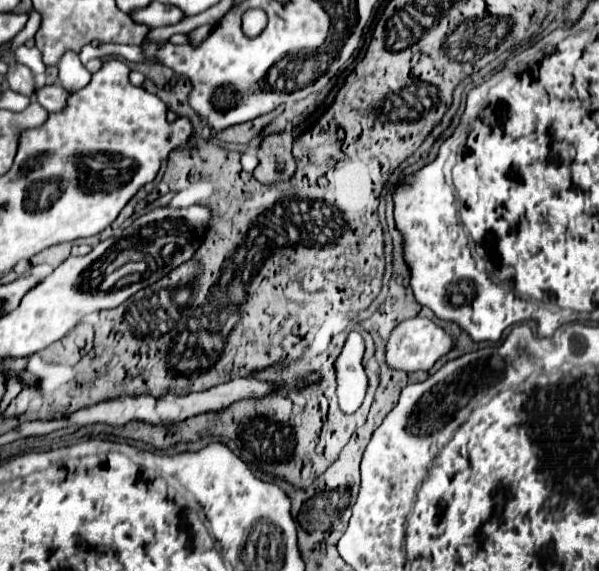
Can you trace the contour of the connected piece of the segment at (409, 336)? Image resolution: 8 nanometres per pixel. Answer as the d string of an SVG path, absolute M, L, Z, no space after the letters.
M414 317L398 323L386 341L386 363L398 371L428 371L442 355L446 355L454 345L454 337L436 327L426 317Z

